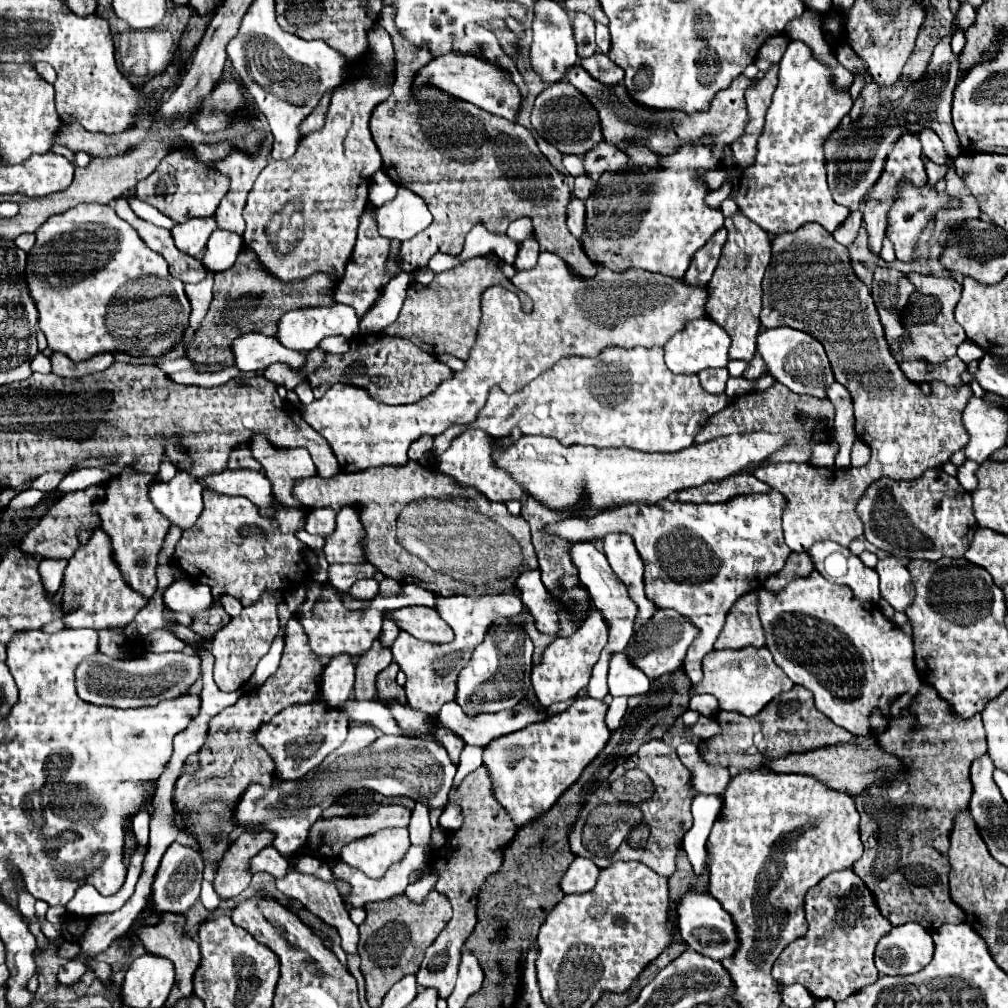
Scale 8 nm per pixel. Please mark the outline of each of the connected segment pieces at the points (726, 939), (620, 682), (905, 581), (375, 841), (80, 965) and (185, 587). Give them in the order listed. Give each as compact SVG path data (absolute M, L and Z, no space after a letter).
M689 889L677 903L677 927L679 935L691 947L693 951L711 957L715 961L721 961L725 957L731 957L739 945L737 931L731 921L731 917L725 913L725 909L719 905L715 897L709 893L699 893L697 889Z
M615 653L609 667L609 695L643 695L651 687L651 679L645 677L645 673L639 673L637 667L627 663L625 653Z
M887 555L877 561L875 571L879 575L879 591L881 597L895 609L895 611L905 611L907 605L911 605L915 591L913 591L913 581L911 575L897 557Z
M383 829L343 847L339 859L371 879L381 879L389 865L401 861L409 845L407 829Z
M81 955L81 957L69 961L65 967L61 967L61 971L57 975L59 983L61 985L75 985L83 977L83 973L87 971L87 965L83 961L85 961L85 957Z
M185 579L173 581L167 587L163 599L169 609L179 611L179 613L187 613L187 615L205 613L213 605L213 597L211 597L211 591L207 585L191 583Z

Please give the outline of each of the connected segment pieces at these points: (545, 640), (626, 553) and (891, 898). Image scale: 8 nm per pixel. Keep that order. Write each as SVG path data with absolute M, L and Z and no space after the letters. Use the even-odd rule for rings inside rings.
M525 609L523 611L523 617L525 617L525 631L529 633L529 637L531 637L531 641L533 641L533 645L535 645L535 653L533 653L533 657L535 657L535 663L541 659L541 655L543 655L543 649L555 639L555 635L543 635L543 633L539 633L537 631L537 627L535 627L535 623L533 623L533 617L531 617L531 613Z
M611 533L603 537L603 543L605 543L603 551L611 563L611 569L627 585L631 599L639 607L639 615L635 619L635 629L639 629L643 623L647 623L653 617L657 609L651 601L647 601L645 591L643 591L643 561L629 535Z
M923 685L909 711L905 711L901 719L893 719L877 741L881 749L905 761L903 765L907 765L911 773L853 797L863 821L859 829L863 835L871 835L861 837L865 853L855 861L853 871L867 889L875 893L875 903L891 925L915 921L935 933L945 923L963 923L963 909L949 897L947 849L953 817L965 811L971 799L969 767L987 751L981 715L957 719L947 701L943 701L931 685ZM903 781L909 785L909 791L903 803L893 807L883 791Z

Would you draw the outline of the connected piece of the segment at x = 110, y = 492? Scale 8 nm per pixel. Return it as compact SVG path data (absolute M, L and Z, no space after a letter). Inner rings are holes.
M127 467L105 485L105 503L97 509L101 517L101 529L111 537L113 545L111 551L115 563L119 565L119 571L123 573L123 581L127 581L131 589L143 593L143 597L149 599L157 589L157 577L155 577L157 557L165 541L165 535L171 527L169 519L165 519L149 499L149 489L155 481L159 481L159 475ZM139 561L145 561L145 567L139 567L137 565Z

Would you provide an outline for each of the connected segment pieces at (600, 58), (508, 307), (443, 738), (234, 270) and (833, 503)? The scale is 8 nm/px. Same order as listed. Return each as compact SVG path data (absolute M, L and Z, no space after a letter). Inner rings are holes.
M595 53L587 59L581 59L581 67L603 85L617 85L623 81L623 69L619 69L607 55Z
M541 253L541 255L539 255L539 263L537 263L537 267L531 269L531 271L517 271L517 275L511 279L511 283L513 283L517 289L521 289L523 293L527 293L527 295L533 299L533 311L531 311L531 313L523 313L521 307L519 307L519 297L513 295L511 291L507 291L507 289L503 289L503 287L489 287L489 289L483 293L483 297L481 297L481 325L479 325L477 341L475 341L475 345L471 347L469 357L465 359L465 369L463 369L463 371L457 371L451 379L439 383L439 387L437 387L429 397L423 397L421 401L411 403L411 405L391 407L391 405L383 405L383 403L373 401L365 389L351 387L351 385L333 385L333 387L325 393L325 397L315 399L311 405L305 405L305 407L301 409L303 419L305 419L317 433L321 433L321 435L329 441L329 445L331 445L331 449L333 449L333 453L335 453L335 457L337 457L337 461L339 461L339 465L341 465L341 471L355 473L355 471L365 471L365 469L385 467L385 465L403 467L403 465L407 465L407 461L409 461L409 459L407 459L407 449L409 449L409 445L411 445L413 441L417 441L421 435L433 435L433 437L435 437L435 435L441 435L441 433L443 433L447 427L451 427L451 425L467 425L467 423L475 421L475 415L479 415L479 409L483 409L483 405L485 405L485 401L487 401L487 393L489 393L491 387L499 385L505 393L515 393L515 389L521 389L523 385L527 385L527 381L533 381L539 373L551 369L551 365L555 365L559 359L563 359L563 357L573 357L573 355L579 355L579 357L595 357L599 351L603 351L603 349L609 347L609 345L625 347L625 349L639 347L639 345L641 345L641 347L655 347L655 345L657 345L657 347L663 347L663 345L667 343L667 339L671 339L673 333L681 331L683 325L685 325L687 321L705 317L705 303L707 303L707 287L689 287L689 285L685 285L681 279L671 279L671 277L657 275L657 273L649 273L649 271L637 271L637 269L631 269L631 271L627 271L627 273L605 271L605 273L601 273L601 275L595 277L595 279L581 279L581 277L571 275L571 269L569 269L557 255L553 255L553 253Z
M435 729L435 733L431 733L431 737L435 737L439 741L439 745L443 745L443 749L449 753L453 765L459 765L459 755L465 747L465 741L457 733L447 733L447 729Z
M243 249L235 261L235 265L227 271L215 273L215 291L211 309L203 319L203 325L195 331L195 337L185 345L185 357L199 365L227 365L231 367L235 357L231 353L231 341L241 337L243 333L263 333L275 337L277 323L283 313L291 309L303 307L331 307L331 289L335 289L337 277L329 278L325 273L315 273L305 281L293 281L289 285L271 277L259 263L251 249ZM301 287L301 291L295 291Z
M807 223L795 233L777 235L773 239L773 259L763 277L763 309L759 319L763 329L785 325L811 333L827 349L835 381L845 385L850 393L855 411L855 433L863 443L871 447L871 459L863 467L843 469L841 473L835 473L831 469L819 469L807 463L777 463L761 467L753 475L777 493L781 493L787 501L783 509L783 533L785 543L791 551L807 551L817 541L835 541L849 547L855 537L863 535L863 523L859 521L855 507L859 503L859 497L863 497L865 489L873 481L881 477L889 477L895 481L913 481L921 477L927 469L939 469L943 463L949 461L955 451L967 445L969 433L963 427L961 413L967 407L973 391L967 385L951 389L951 385L943 385L943 381L913 383L905 377L889 351L871 293L863 285L863 281L857 279L851 267L847 247L839 245L833 235L827 233L819 223Z

